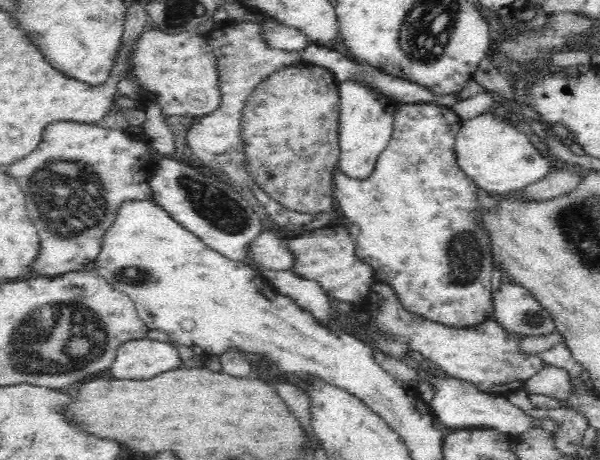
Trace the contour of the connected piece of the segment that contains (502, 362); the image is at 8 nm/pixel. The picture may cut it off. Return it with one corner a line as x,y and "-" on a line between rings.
378,282
372,286
368,301
361,306
364,311
369,311
374,315
370,321
370,327
374,329
369,337
372,337
373,349
379,349
386,355
394,359
401,360
402,355
408,349
415,349
422,353
426,359
434,361
446,375
457,377
458,379
473,383
480,391
491,394
501,394
512,391
516,387
524,383
529,377
536,375
538,371
546,367
546,363
542,361
540,354
527,354
520,346
521,336
505,331
496,318
492,317
478,325
464,325
464,327
452,327
443,323
428,320
422,316
408,312
401,303
397,293
387,283

